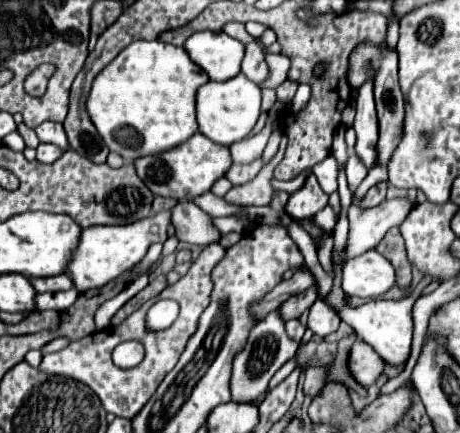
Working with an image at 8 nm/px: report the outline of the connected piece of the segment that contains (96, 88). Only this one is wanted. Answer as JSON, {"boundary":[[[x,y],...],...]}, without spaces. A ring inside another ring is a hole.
{"boundary":[[[135,41],[95,77],[91,95],[87,99],[87,111],[109,151],[119,153],[129,163],[139,157],[169,151],[199,131],[195,117],[195,97],[197,89],[205,83],[209,83],[209,77],[197,63],[187,59],[187,51],[183,47],[161,41]]]}

